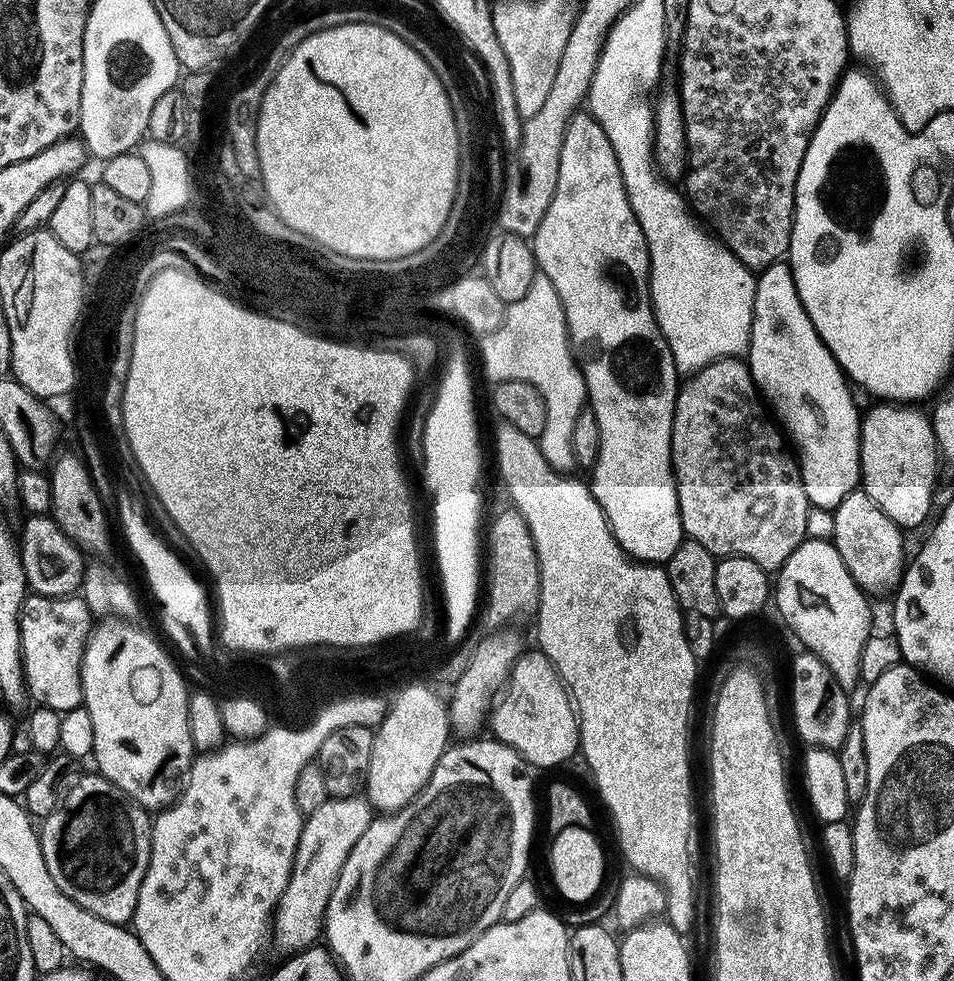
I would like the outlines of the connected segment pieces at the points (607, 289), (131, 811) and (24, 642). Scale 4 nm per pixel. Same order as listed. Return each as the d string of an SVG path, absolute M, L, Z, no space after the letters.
M577 114L568 123L566 138L562 142L562 162L558 166L558 186L554 190L554 198L550 202L542 222L538 222L538 230L530 237L530 245L536 259L537 269L552 283L554 290L558 290L558 298L562 302L562 310L568 327L568 343L572 346L572 355L580 365L580 373L584 376L584 385L588 391L587 403L590 405L594 418L598 418L600 449L596 465L590 470L590 476L592 476L590 487L594 498L598 502L598 506L602 506L614 538L633 560L667 562L674 554L674 550L678 550L680 541L685 539L684 527L680 521L676 479L672 477L672 423L674 422L676 394L680 391L682 380L678 375L670 346L656 321L656 313L652 310L648 247L646 238L642 234L642 226L638 226L638 218L626 198L626 192L622 186L622 174L618 170L618 158L606 138L602 126L597 120L593 120L591 115Z
M99 774L91 775L84 776L81 780L73 779L70 787L63 793L60 805L49 816L43 817L38 828L42 858L46 858L46 870L50 870L54 886L58 886L58 890L62 890L66 898L85 908L91 916L124 926L131 921L132 913L136 911L136 899L152 857L154 820L149 809L135 804L106 777Z
M25 595L24 605L20 608L20 657L24 663L24 680L28 683L28 695L37 705L61 714L81 707L84 691L80 667L84 657L84 647L88 644L88 637L91 636L93 627L94 617L83 595Z

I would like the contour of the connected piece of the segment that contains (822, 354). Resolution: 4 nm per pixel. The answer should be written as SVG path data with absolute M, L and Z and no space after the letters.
M787 262L766 266L756 276L752 333L746 363L752 371L752 381L756 383L761 397L798 453L800 477L809 505L835 510L848 494L857 491L860 484L862 412L856 409L856 400L851 392L853 389L840 363L830 354L818 330L814 330L814 322L810 322L810 314L806 314L806 306L802 306L802 298L798 298L798 290L794 286L792 266Z

